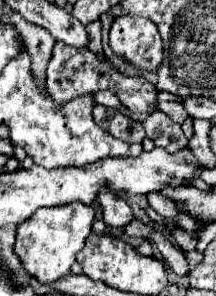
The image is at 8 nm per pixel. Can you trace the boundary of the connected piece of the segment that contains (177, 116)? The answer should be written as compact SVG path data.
M159 102L157 106L161 112L165 112L173 122L181 124L187 118L187 112L183 110L183 106L179 102Z

